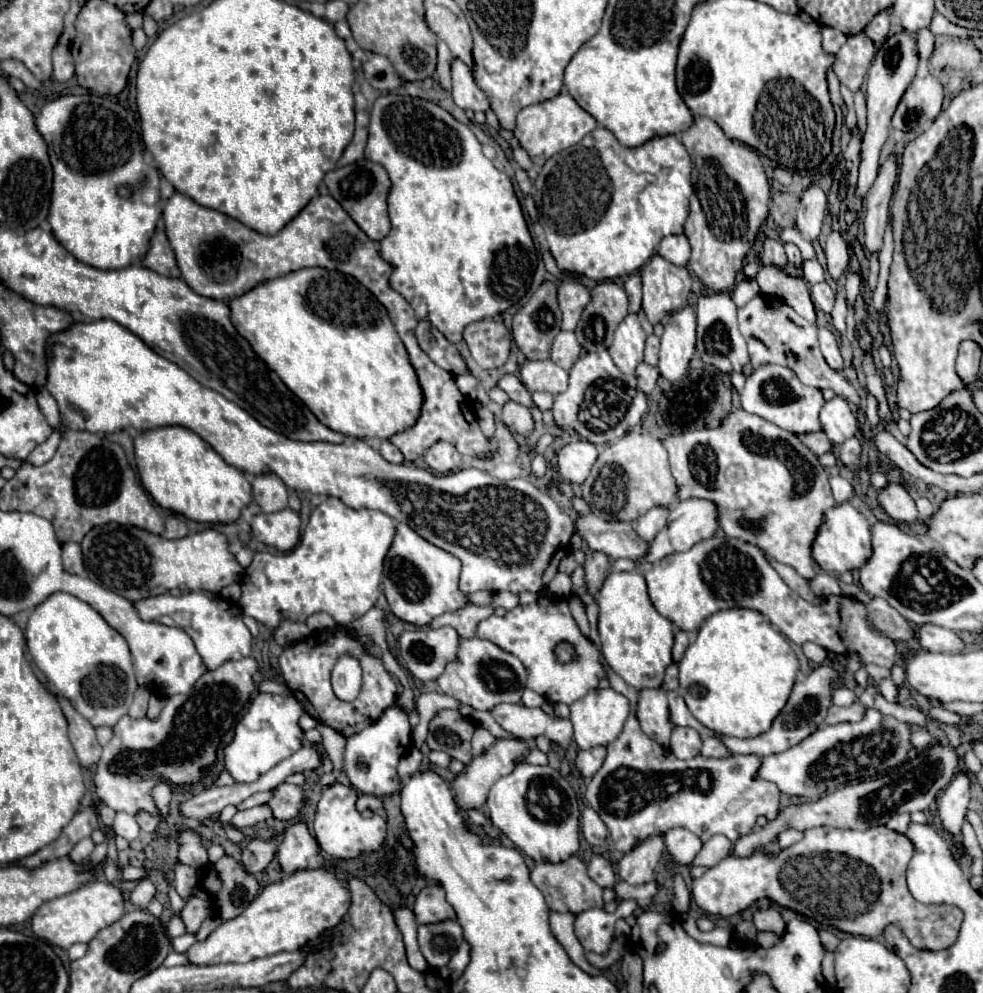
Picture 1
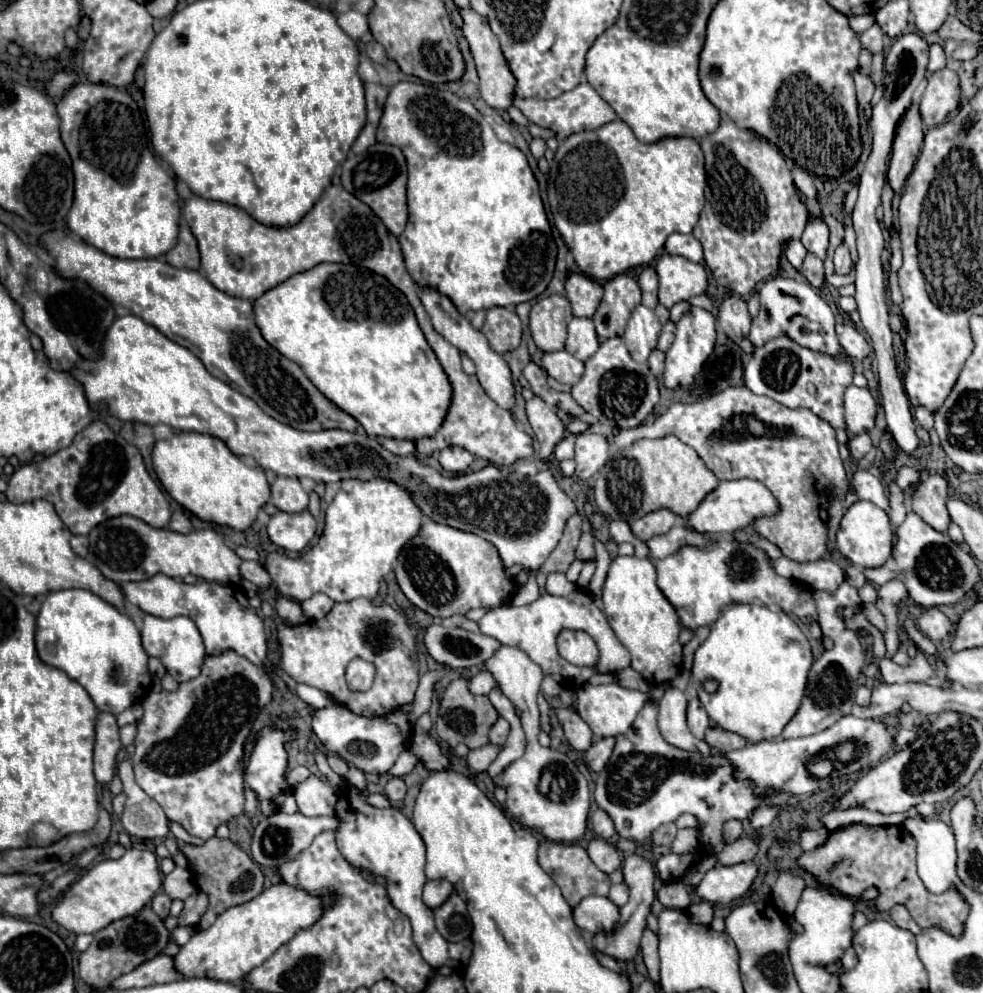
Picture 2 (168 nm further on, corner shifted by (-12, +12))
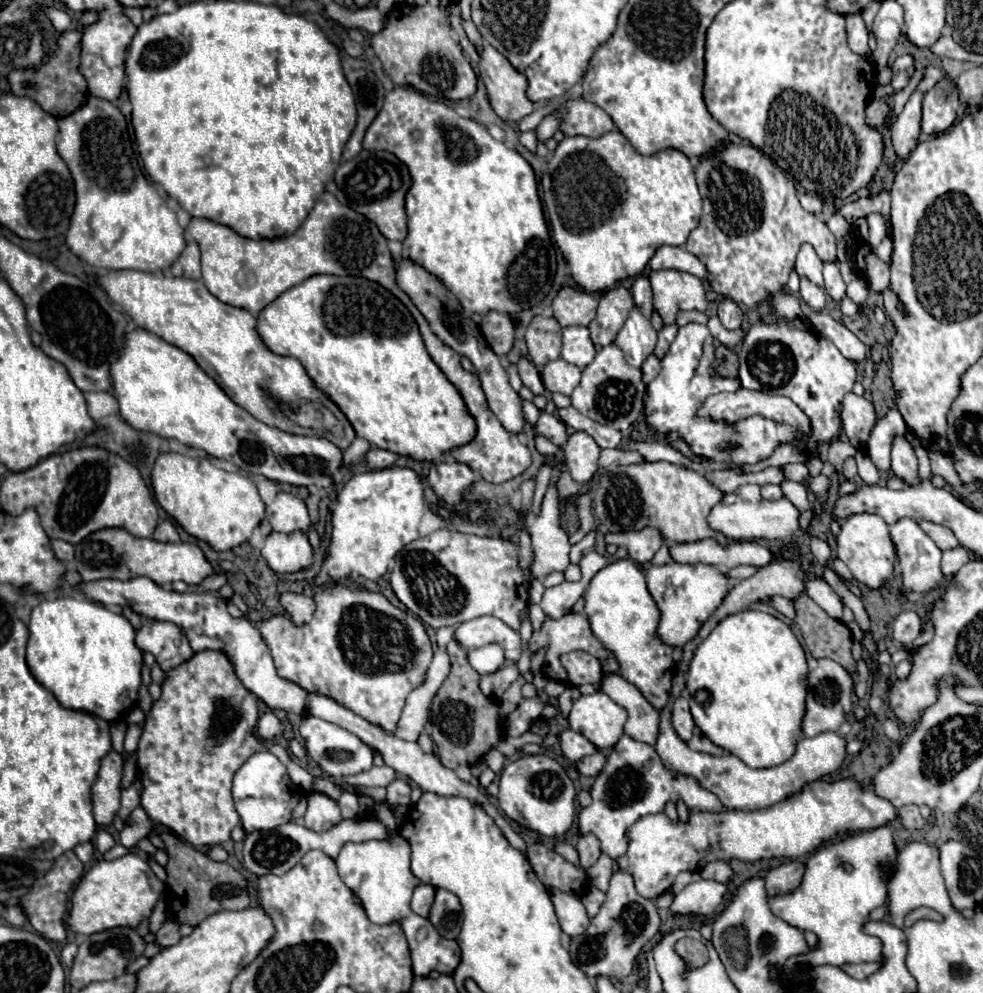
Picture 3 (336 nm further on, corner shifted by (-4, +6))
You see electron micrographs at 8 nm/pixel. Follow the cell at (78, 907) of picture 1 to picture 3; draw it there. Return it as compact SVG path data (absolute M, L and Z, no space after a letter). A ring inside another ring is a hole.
M128 853L114 861L100 861L80 879L74 889L68 925L72 931L84 935L100 933L112 927L138 927L144 917L150 917L164 889L166 885L154 875L148 861L136 853Z

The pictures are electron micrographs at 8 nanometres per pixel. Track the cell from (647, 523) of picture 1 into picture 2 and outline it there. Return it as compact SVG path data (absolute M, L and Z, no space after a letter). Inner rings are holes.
M656 509L656 511L650 511L648 515L640 517L638 521L634 521L630 527L638 539L646 541L652 535L668 533L676 525L676 521L678 521L678 515L674 515L670 509Z

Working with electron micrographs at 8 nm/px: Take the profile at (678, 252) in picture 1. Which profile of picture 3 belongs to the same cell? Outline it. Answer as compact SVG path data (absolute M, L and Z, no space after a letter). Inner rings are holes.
M664 245L656 251L656 255L650 259L648 263L650 271L660 271L660 269L676 269L676 271L684 271L684 273L692 273L702 281L708 281L708 269L706 265L694 257L690 251L686 251L684 247L672 247L672 245Z

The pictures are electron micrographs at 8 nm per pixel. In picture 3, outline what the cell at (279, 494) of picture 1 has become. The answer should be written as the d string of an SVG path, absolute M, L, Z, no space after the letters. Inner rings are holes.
M290 493L276 495L276 499L266 507L266 519L270 521L272 529L278 533L300 531L308 535L310 525L312 525L304 501Z

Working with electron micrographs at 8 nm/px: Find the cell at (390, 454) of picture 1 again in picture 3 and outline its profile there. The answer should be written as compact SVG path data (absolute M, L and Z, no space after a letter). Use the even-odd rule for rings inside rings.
M372 447L366 453L366 461L368 461L368 467L370 469L386 469L386 467L392 467L396 459L398 459L396 453L384 451L384 449L378 449L378 447Z

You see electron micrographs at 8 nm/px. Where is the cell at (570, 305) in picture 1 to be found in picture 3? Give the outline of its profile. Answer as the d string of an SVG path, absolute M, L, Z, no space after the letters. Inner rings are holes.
M564 287L558 291L552 303L554 319L562 325L590 325L590 321L596 317L596 307L598 307L598 297L596 293L586 293L578 291L572 287Z

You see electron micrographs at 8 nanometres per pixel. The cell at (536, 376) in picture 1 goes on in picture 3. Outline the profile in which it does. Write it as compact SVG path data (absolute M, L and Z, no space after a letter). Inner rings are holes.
M556 359L556 361L550 361L548 365L544 365L542 383L550 393L570 395L576 389L576 385L580 383L580 375L582 375L582 371L576 365L566 363L564 359Z

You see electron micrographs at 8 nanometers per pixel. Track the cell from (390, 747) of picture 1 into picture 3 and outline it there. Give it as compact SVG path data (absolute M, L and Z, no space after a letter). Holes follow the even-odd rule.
M304 715L300 723L300 737L304 739L304 747L308 751L308 757L328 775L332 777L348 777L348 775L358 775L362 771L368 771L372 767L372 749L364 745L354 733L346 731L340 725L328 723L324 719L318 719L314 715Z

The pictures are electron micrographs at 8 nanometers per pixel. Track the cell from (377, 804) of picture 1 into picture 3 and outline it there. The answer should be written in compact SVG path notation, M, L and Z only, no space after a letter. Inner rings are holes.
M396 779L388 785L388 797L386 797L388 803L392 805L404 805L404 807L412 807L412 801L410 801L410 785L408 781L402 781L402 779Z

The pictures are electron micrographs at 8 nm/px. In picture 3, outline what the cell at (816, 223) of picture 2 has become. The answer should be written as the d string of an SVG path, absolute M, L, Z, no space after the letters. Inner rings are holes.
M802 245L802 249L800 249L798 259L796 259L796 273L800 277L810 279L818 287L824 287L824 281L822 281L822 261L818 259L816 251L810 245Z

